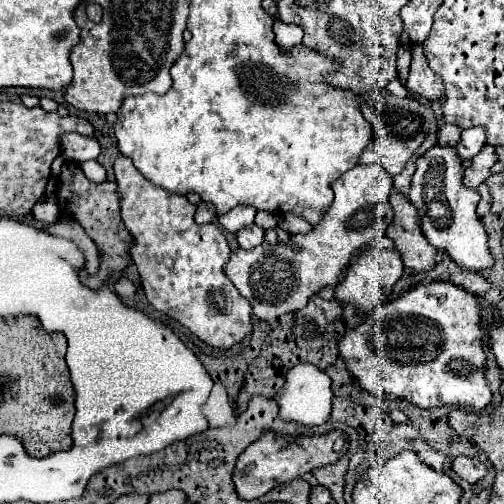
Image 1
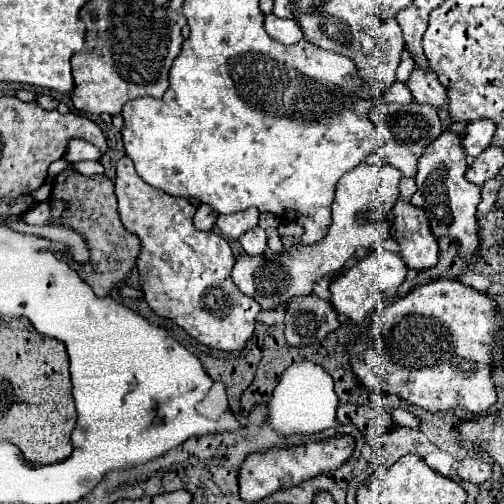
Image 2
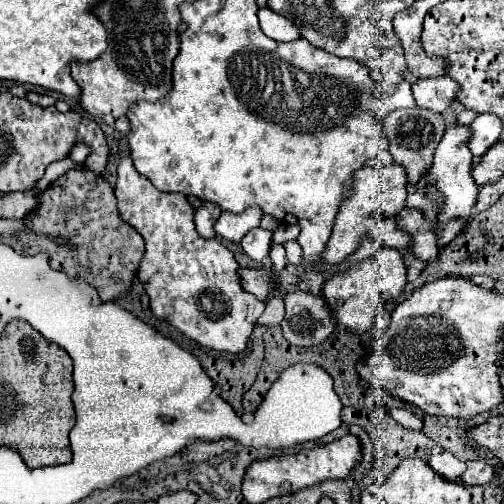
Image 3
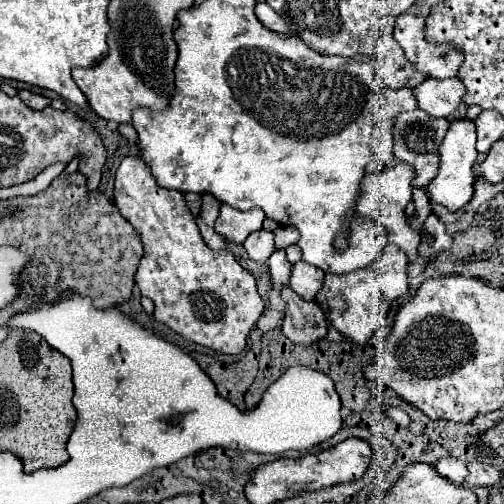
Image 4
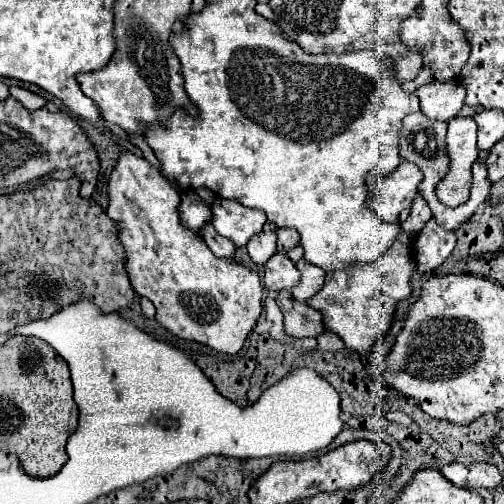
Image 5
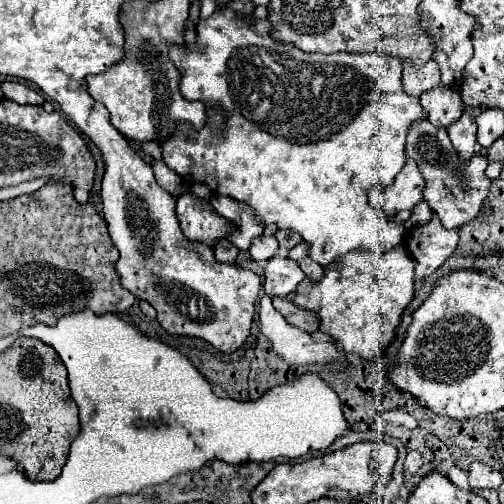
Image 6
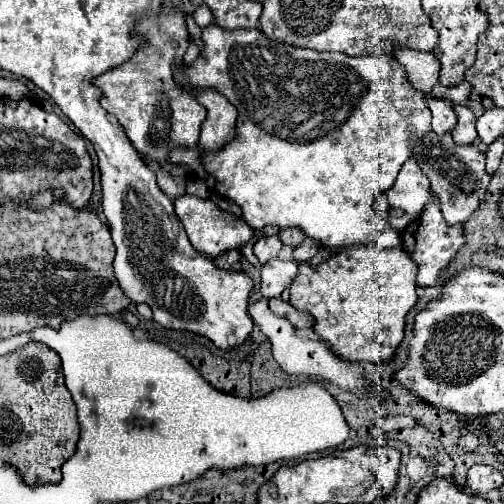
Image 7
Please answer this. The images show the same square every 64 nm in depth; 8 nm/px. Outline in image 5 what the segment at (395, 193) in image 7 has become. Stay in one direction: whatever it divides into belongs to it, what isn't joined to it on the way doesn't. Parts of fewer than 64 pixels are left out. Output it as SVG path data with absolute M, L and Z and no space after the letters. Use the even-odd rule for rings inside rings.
M402 160L396 172L388 176L376 176L375 195L367 198L370 206L382 222L400 224L400 212L412 206L418 194L418 184L422 182L420 168L416 164Z

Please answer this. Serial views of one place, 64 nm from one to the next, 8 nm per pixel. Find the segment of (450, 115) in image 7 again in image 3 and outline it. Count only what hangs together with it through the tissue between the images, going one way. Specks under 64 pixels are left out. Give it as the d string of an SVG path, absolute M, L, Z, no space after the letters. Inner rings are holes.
M448 76L440 78L420 78L412 84L412 92L416 98L416 104L422 108L428 108L432 112L444 112L454 100L460 86L450 80Z

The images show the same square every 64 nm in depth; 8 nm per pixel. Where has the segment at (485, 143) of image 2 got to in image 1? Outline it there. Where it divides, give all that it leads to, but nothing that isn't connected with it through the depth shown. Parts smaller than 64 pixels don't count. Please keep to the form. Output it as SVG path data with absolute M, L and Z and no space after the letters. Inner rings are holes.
M468 128L462 132L460 142L456 144L456 152L460 158L474 158L486 144L486 134L484 128Z

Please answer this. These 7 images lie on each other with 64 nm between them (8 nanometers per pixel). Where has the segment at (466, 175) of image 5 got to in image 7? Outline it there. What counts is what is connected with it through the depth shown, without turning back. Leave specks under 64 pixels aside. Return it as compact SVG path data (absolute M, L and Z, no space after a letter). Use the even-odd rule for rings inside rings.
M456 106L456 114L458 114L458 124L452 130L454 142L460 146L474 144L476 142L476 116L466 106Z

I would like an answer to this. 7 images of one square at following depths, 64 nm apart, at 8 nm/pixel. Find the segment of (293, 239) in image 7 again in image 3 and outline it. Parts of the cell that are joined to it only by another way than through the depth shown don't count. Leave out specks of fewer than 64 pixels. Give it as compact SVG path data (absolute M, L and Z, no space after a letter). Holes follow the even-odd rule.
M280 224L274 230L274 242L284 244L288 240L296 240L298 234L300 234L300 226L296 226L296 224Z

